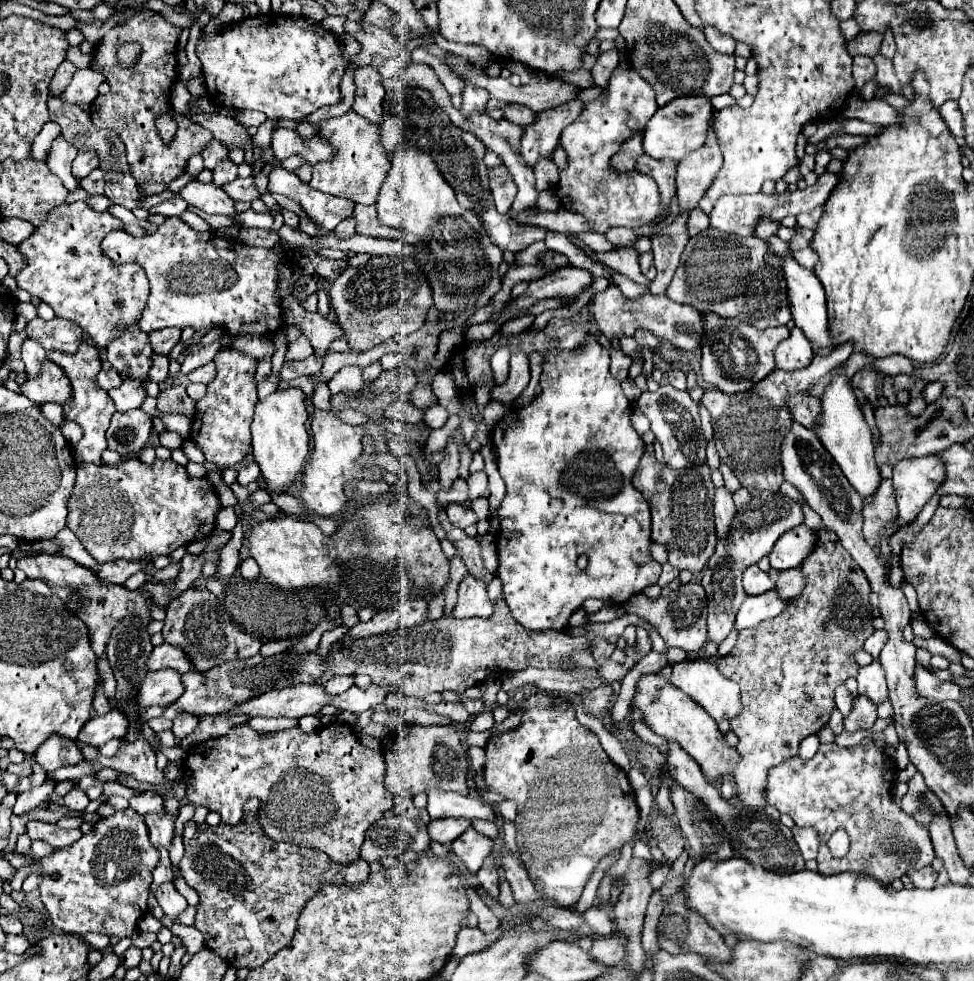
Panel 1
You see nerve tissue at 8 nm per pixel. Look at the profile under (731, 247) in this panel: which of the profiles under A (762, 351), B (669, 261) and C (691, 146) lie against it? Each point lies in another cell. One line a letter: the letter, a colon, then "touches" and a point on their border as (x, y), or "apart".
A: touches (744, 322)
B: touches (676, 267)
C: apart

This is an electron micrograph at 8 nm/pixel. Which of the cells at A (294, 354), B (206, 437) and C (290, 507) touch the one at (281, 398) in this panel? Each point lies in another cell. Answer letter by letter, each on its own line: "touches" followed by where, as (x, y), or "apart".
A: apart
B: touches (250, 426)
C: touches (278, 492)

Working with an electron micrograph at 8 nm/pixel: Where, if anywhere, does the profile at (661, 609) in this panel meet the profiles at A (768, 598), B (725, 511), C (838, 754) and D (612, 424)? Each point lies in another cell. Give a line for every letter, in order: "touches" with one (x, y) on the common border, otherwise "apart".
A: apart
B: apart
C: apart
D: touches (631, 596)

